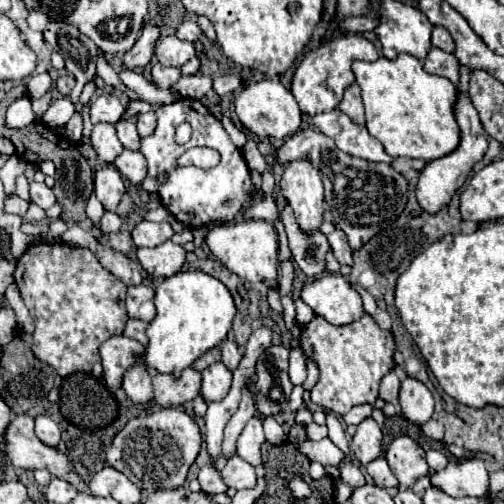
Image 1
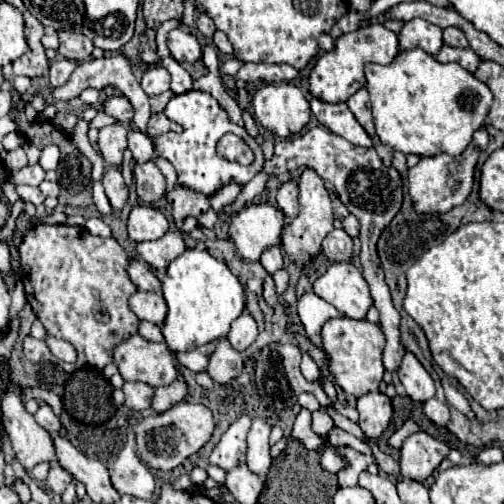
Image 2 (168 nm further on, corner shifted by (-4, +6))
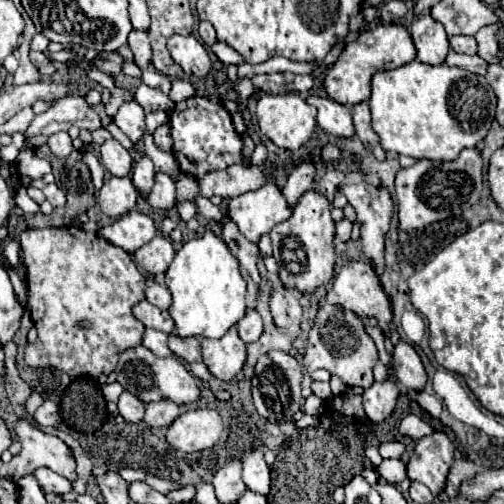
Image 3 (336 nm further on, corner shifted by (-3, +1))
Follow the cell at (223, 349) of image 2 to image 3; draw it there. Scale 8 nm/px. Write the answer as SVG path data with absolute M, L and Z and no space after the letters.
M235 327L219 339L201 339L201 347L203 363L221 381L231 381L245 365L247 345L239 339Z

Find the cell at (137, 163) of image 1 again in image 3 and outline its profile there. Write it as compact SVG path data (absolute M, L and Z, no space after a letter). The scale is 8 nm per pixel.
M157 173L155 185L147 195L147 203L153 209L171 209L175 205L175 183L169 175Z

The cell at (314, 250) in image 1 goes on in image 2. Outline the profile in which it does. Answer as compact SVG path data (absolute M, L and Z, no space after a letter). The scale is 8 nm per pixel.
M288 180L286 184L282 184L278 188L278 206L280 210L288 216L288 218L296 218L298 216L298 182L294 180Z

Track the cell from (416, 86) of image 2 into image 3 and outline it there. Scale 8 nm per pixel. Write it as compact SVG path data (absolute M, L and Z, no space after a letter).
M411 61L393 71L377 71L371 79L371 127L379 135L387 153L409 155L415 159L453 161L465 147L475 147L489 131L495 119L495 93L487 85L485 77L447 65L427 65Z

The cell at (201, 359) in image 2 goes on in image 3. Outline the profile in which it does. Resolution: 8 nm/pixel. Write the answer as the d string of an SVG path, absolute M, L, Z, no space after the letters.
M169 335L169 349L181 357L187 363L195 363L195 361L203 361L201 355L201 339L199 337L189 337L187 341L179 341L179 337Z

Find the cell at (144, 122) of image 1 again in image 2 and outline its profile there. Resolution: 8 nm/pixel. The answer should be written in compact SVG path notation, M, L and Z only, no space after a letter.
M162 112L150 116L150 122L148 122L148 134L150 136L160 136L160 134L170 132L170 130L172 130L172 122Z

